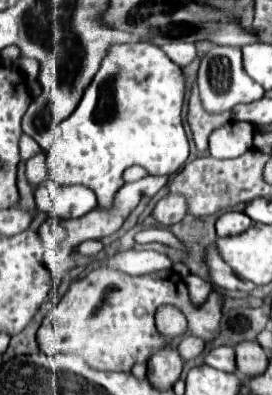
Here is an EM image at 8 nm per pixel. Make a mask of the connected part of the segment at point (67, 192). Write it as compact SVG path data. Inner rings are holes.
M60 186L60 196L54 196L52 214L58 218L78 218L96 206L96 194L86 186Z

